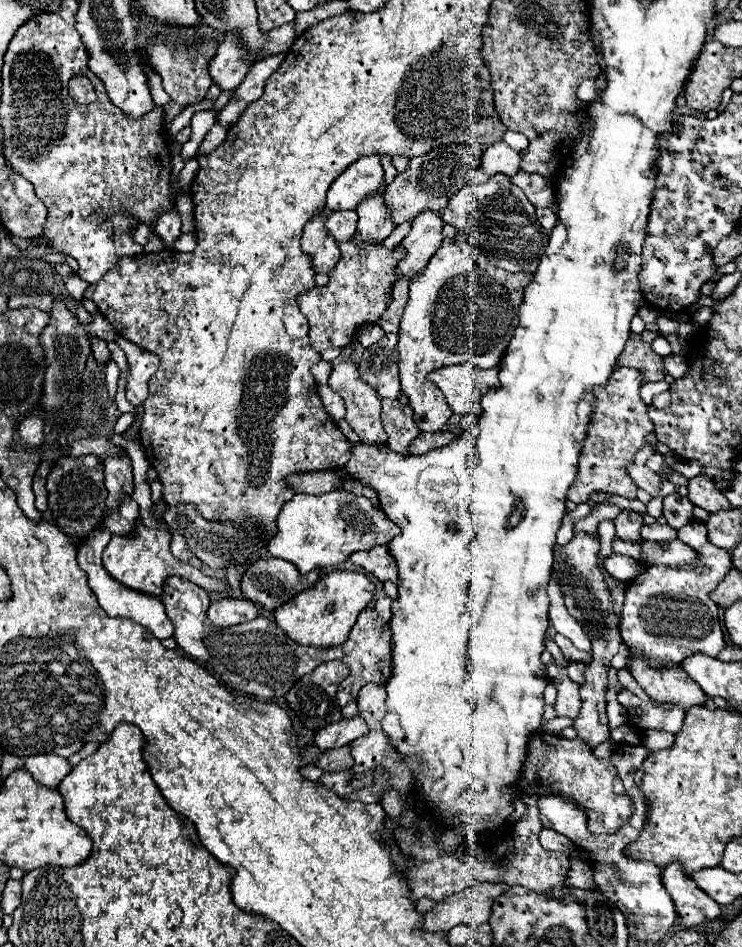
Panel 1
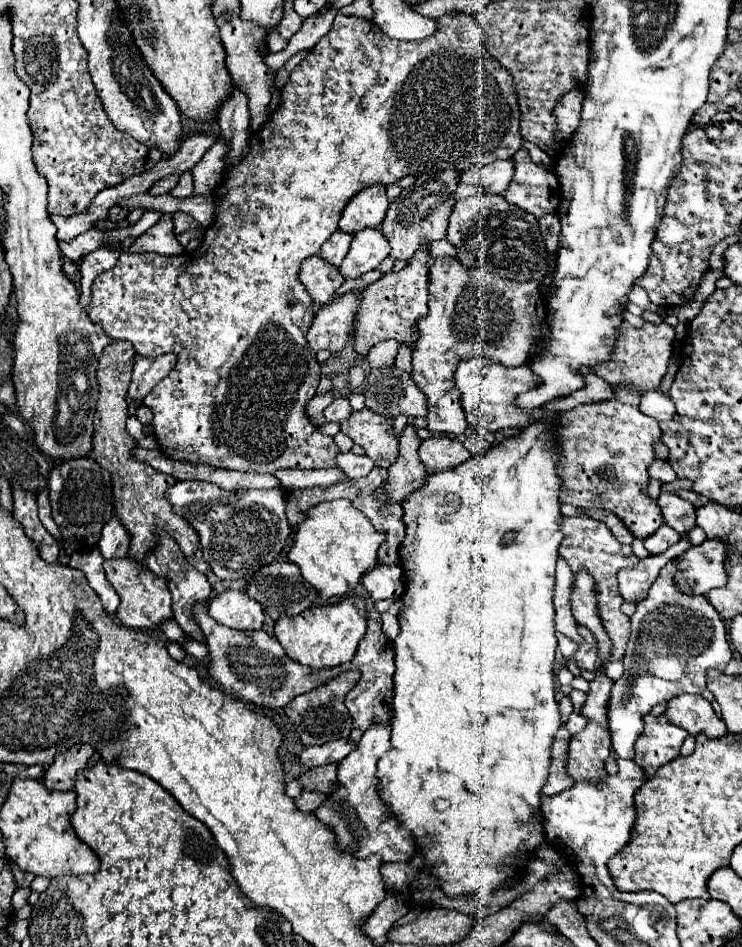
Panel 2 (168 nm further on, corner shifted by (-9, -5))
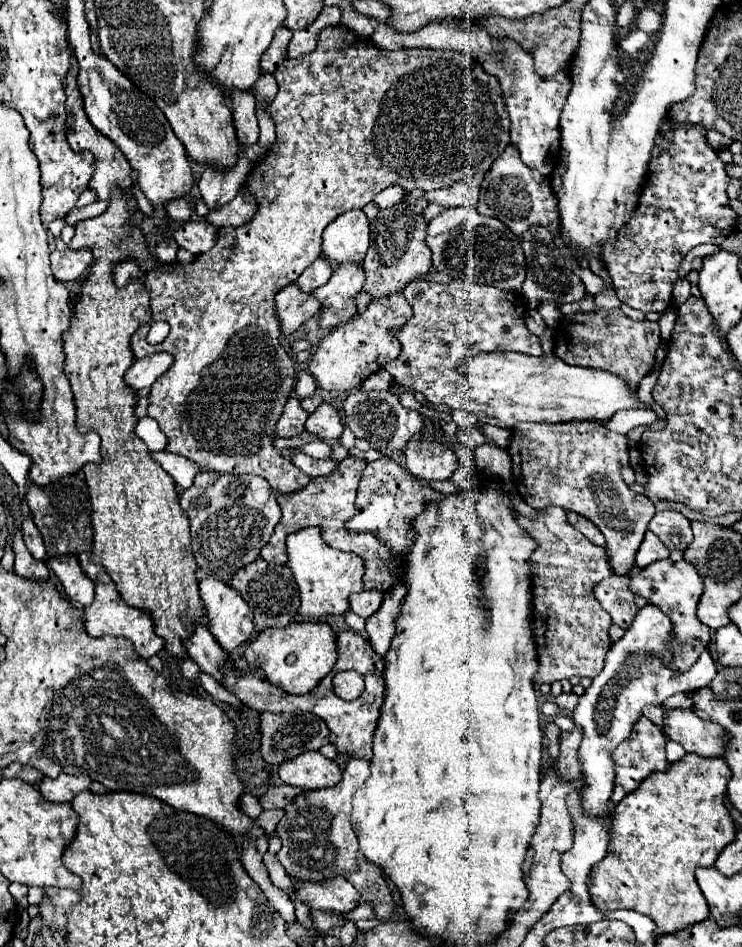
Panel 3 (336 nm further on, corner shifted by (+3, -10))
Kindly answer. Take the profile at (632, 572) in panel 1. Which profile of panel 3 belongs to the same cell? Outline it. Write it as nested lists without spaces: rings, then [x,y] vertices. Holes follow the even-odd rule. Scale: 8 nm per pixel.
[[[612,574],[594,588],[594,596],[600,600],[604,610],[612,616],[612,622],[620,628],[628,628],[638,612],[634,604],[634,592],[630,590],[628,574]]]

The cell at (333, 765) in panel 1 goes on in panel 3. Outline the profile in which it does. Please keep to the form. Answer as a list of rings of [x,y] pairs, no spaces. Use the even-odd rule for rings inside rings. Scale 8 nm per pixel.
[[[280,784],[280,786],[274,786],[270,788],[262,798],[262,806],[264,810],[270,810],[270,808],[286,808],[288,804],[292,804],[296,800],[298,794],[302,794],[304,790],[302,788],[296,788],[296,786],[288,786],[288,784]]]

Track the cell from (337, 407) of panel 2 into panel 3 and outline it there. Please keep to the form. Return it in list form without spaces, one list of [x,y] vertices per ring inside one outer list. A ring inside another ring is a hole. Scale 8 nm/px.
[[[322,402],[306,420],[306,430],[310,434],[316,434],[320,438],[340,438],[342,436],[342,424],[338,420],[336,408],[328,402]]]

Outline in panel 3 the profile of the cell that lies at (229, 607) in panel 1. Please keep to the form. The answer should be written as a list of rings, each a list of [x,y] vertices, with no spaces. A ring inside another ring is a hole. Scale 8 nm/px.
[[[206,578],[200,582],[200,598],[202,598],[202,606],[206,610],[208,630],[226,652],[234,650],[236,646],[240,646],[244,640],[250,638],[250,634],[254,630],[254,624],[252,624],[254,614],[252,614],[250,606],[242,600],[242,596],[232,586],[226,586],[222,580],[216,580],[216,578]]]

